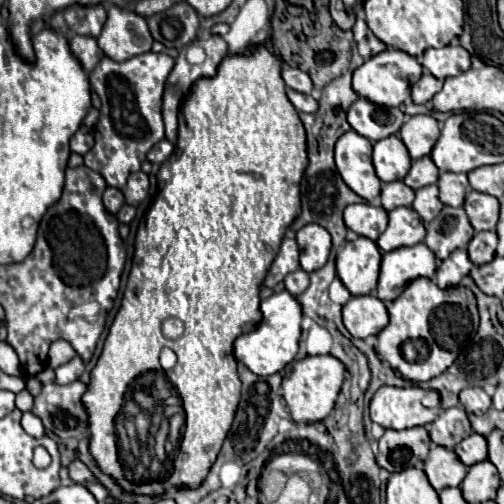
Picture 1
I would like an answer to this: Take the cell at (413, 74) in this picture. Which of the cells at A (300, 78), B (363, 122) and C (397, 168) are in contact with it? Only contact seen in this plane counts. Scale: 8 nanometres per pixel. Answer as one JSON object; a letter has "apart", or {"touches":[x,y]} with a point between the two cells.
{"A":"apart","B":{"touches":[379,104]},"C":"apart"}

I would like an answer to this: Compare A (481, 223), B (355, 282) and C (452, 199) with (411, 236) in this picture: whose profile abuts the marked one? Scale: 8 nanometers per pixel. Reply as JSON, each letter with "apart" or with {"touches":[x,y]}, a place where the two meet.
{"A":"apart","B":{"touches":[379,246]},"C":"apart"}

